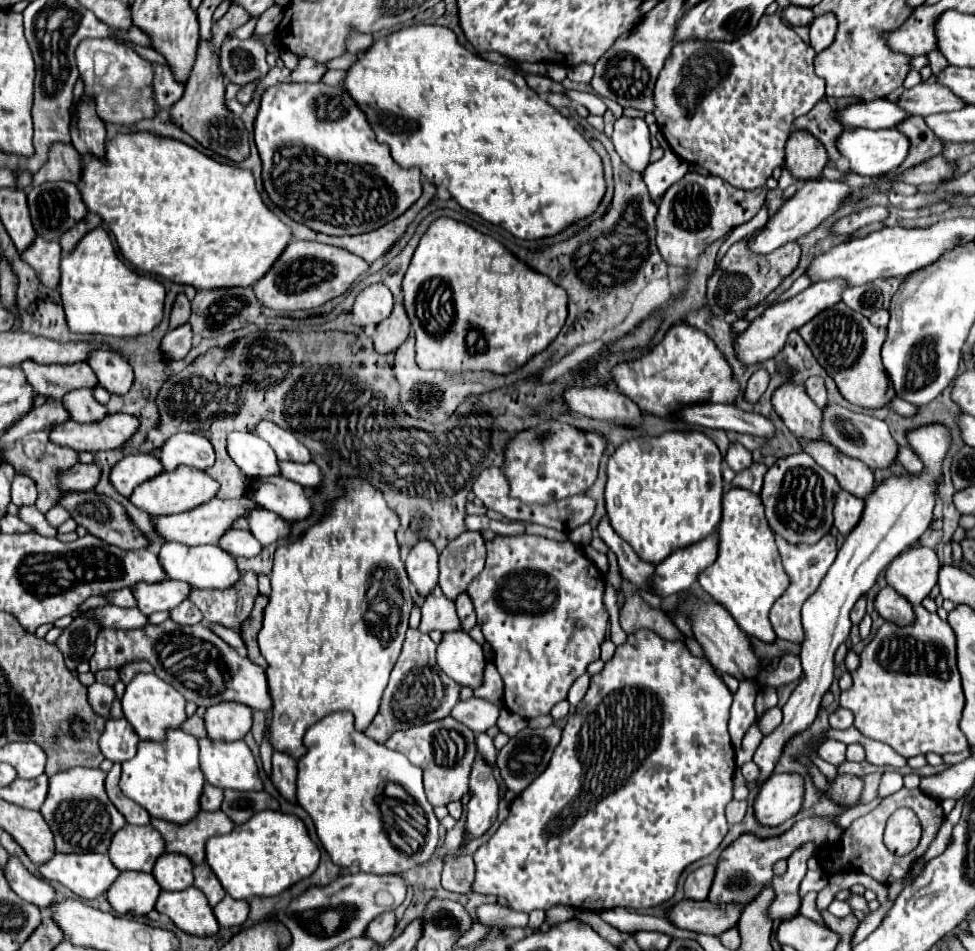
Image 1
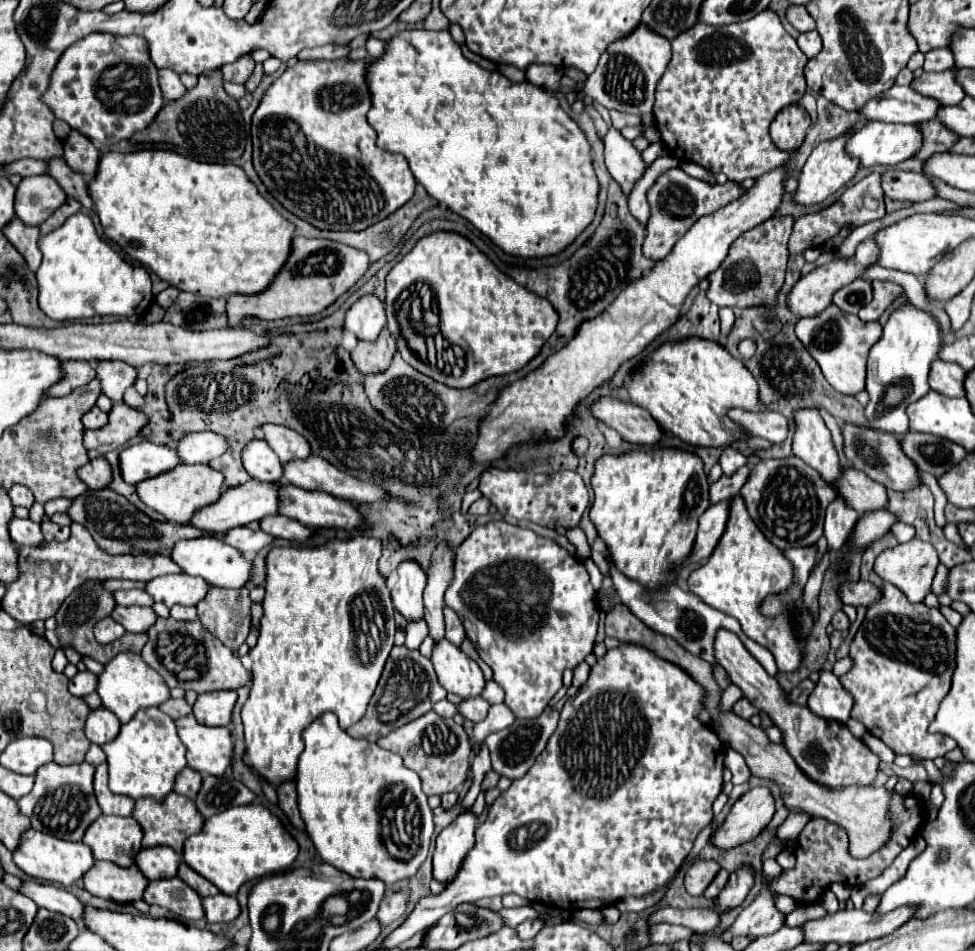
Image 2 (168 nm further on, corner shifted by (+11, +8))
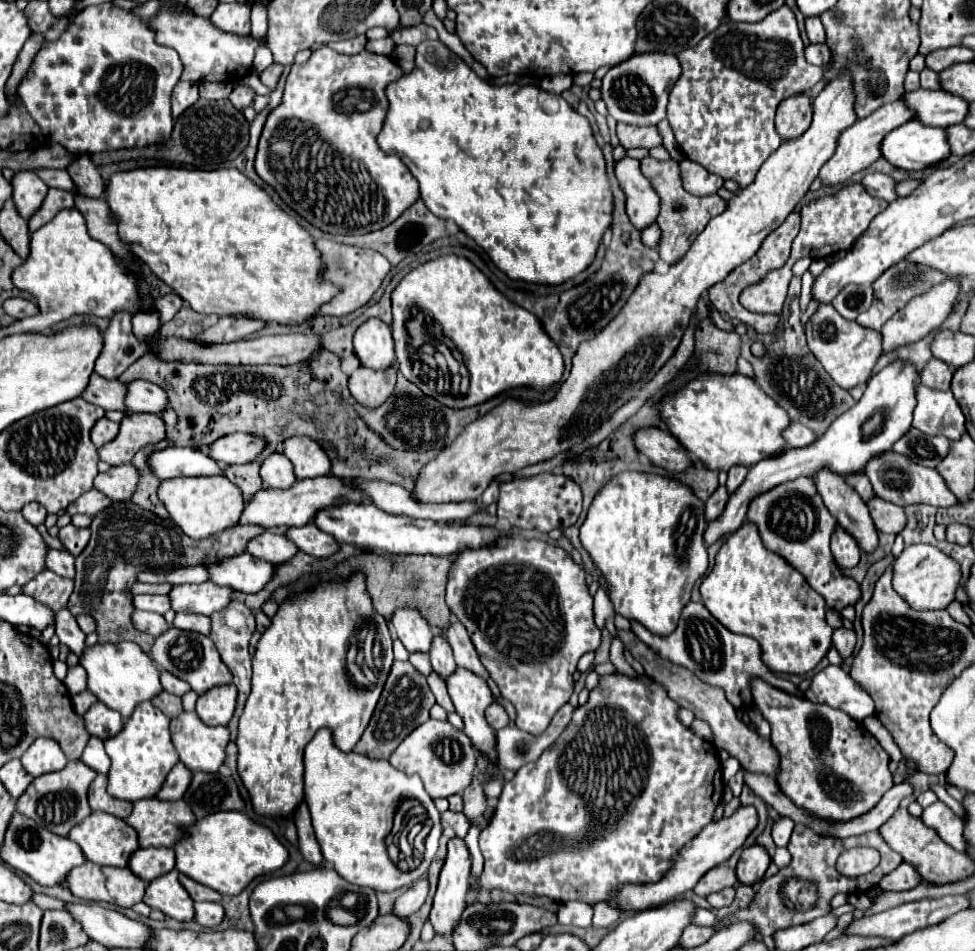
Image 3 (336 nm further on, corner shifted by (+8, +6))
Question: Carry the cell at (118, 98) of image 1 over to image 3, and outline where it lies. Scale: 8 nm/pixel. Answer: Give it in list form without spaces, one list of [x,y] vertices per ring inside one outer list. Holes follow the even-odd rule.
[[[99,4],[81,10],[71,20],[69,30],[57,42],[51,42],[37,52],[17,92],[27,112],[51,140],[63,144],[71,154],[95,154],[103,150],[147,146],[167,140],[173,128],[169,98],[181,70],[183,64],[179,54],[167,46],[155,44],[153,32],[147,28],[145,20],[113,4]]]

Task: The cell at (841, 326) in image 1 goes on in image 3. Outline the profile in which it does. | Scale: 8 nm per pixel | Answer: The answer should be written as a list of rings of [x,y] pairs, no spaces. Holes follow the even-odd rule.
[[[821,304],[817,312],[809,318],[805,326],[807,344],[813,356],[823,364],[823,368],[829,372],[829,376],[845,390],[851,390],[855,386],[865,384],[871,378],[871,372],[883,354],[883,338],[881,332],[863,328],[857,322],[845,320],[833,306]]]

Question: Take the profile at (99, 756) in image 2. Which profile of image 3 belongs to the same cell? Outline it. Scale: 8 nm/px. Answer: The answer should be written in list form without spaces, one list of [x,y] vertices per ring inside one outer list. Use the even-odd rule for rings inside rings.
[[[91,736],[87,748],[83,750],[81,760],[83,760],[87,766],[91,766],[93,770],[101,772],[101,774],[107,774],[107,772],[109,772],[109,756],[107,756],[105,750],[103,750],[103,742],[101,742],[99,738],[95,738],[95,736]]]

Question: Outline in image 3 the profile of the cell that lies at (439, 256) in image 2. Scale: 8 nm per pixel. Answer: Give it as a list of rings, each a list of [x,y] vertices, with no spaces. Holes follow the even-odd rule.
[[[439,256],[411,270],[391,292],[391,306],[397,366],[407,380],[419,384],[417,376],[411,376],[411,360],[407,352],[405,324],[411,318],[411,306],[425,310],[463,354],[463,362],[469,370],[469,390],[461,396],[433,394],[439,402],[451,408],[475,406],[517,386],[547,390],[551,384],[561,380],[563,358],[557,344],[547,336],[541,320],[501,294],[465,256]]]

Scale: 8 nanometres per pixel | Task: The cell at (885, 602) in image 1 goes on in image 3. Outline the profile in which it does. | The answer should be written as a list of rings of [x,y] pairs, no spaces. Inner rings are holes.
[[[801,476],[759,494],[749,504],[747,520],[757,526],[763,544],[769,550],[775,550],[777,554],[787,558],[787,562],[791,562],[791,566],[795,566],[807,578],[813,590],[817,590],[825,598],[829,608],[841,612],[845,606],[853,606],[861,598],[859,584],[839,572],[829,550],[829,538],[837,522],[823,504],[823,498],[817,492],[813,478]]]

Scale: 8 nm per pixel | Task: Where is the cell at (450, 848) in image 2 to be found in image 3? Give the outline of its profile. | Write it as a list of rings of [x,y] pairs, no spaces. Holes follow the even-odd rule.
[[[451,838],[447,858],[439,874],[439,884],[431,908],[431,924],[439,934],[451,934],[459,922],[459,914],[467,906],[467,890],[471,884],[471,854],[463,838]]]

